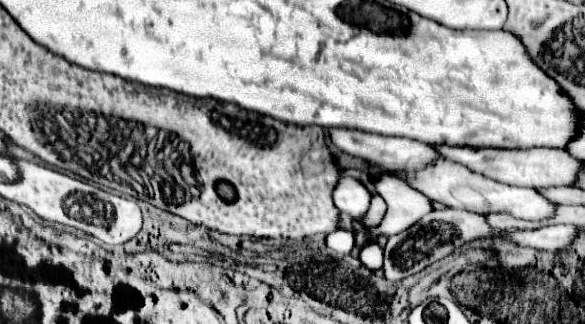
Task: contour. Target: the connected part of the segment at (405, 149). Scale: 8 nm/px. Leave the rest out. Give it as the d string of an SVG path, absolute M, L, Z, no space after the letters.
M331 128L329 130L333 144L351 154L351 156L359 156L363 160L371 160L371 162L379 162L379 166L387 166L387 170L401 174L401 172L415 172L415 170L423 170L423 166L437 162L439 158L443 158L435 148L431 148L429 144L417 142L417 140L409 140L409 138L391 138L391 136L379 136L379 134L369 134L369 132L361 132L361 130L351 130L351 128Z

